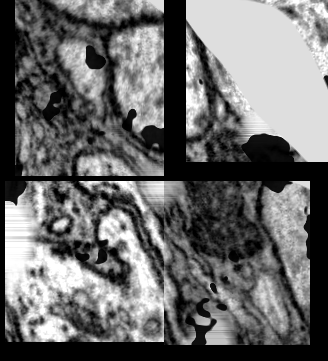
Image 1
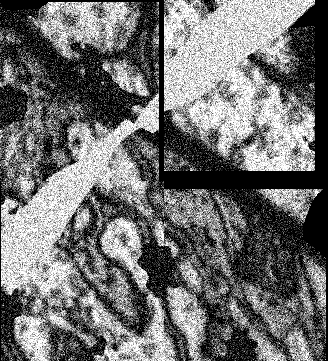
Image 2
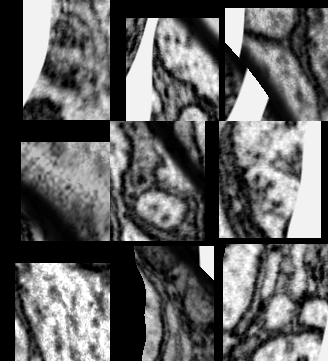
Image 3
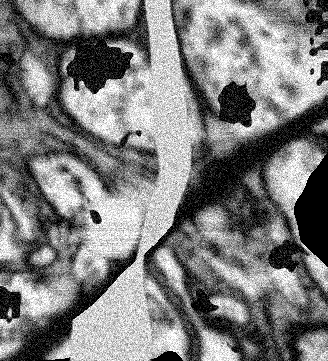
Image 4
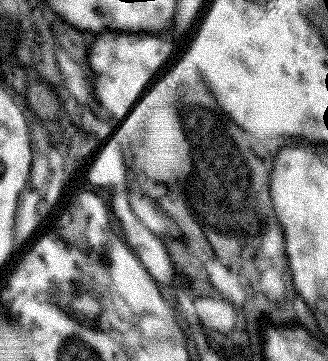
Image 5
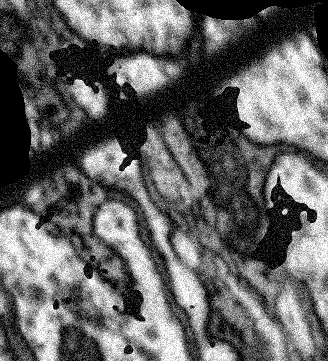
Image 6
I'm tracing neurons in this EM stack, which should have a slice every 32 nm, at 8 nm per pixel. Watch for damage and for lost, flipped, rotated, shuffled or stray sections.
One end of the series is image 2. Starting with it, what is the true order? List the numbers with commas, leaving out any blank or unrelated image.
2, 6, 1, 4, 5, 3

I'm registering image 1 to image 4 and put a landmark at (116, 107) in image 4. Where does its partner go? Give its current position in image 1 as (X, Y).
(158, 102)

